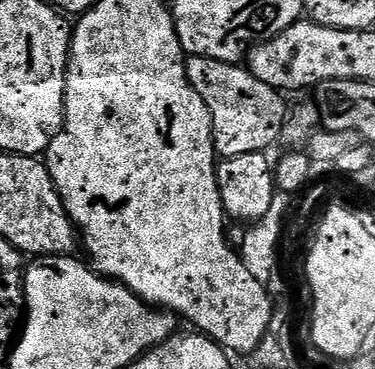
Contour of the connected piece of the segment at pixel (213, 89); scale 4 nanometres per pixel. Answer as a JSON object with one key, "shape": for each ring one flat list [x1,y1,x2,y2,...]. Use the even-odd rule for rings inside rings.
{"shape":[[188,57,184,66,189,83,198,95,202,95,210,111,214,147,221,158,262,153,271,150,276,140,281,140,290,109,284,106,285,98,280,90,266,87,262,79,254,79,243,64,231,65,218,59]]}

